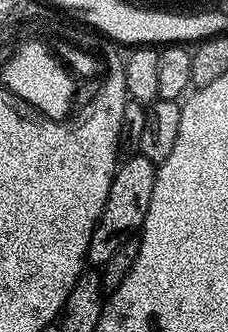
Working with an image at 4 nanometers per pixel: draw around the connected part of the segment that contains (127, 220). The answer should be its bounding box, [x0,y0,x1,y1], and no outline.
[87,153,156,265]

